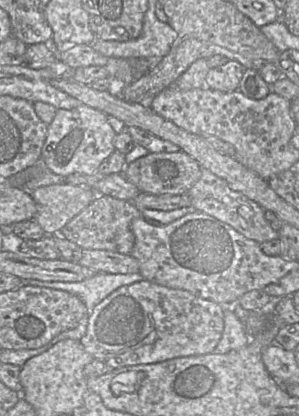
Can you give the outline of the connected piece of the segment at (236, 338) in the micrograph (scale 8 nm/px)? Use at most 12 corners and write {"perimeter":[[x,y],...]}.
{"perimeter":[[234,310],[224,312],[224,330],[211,347],[196,354],[227,353],[248,345]]}

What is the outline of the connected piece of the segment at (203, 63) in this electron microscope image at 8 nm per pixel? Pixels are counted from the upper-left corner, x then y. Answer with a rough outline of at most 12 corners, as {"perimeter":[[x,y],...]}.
{"perimeter":[[198,58],[187,64],[176,85],[217,87],[222,61]]}

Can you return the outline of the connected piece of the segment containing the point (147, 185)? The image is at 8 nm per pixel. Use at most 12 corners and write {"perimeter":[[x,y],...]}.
{"perimeter":[[134,146],[120,174],[139,192],[182,195],[201,172],[184,152]]}

